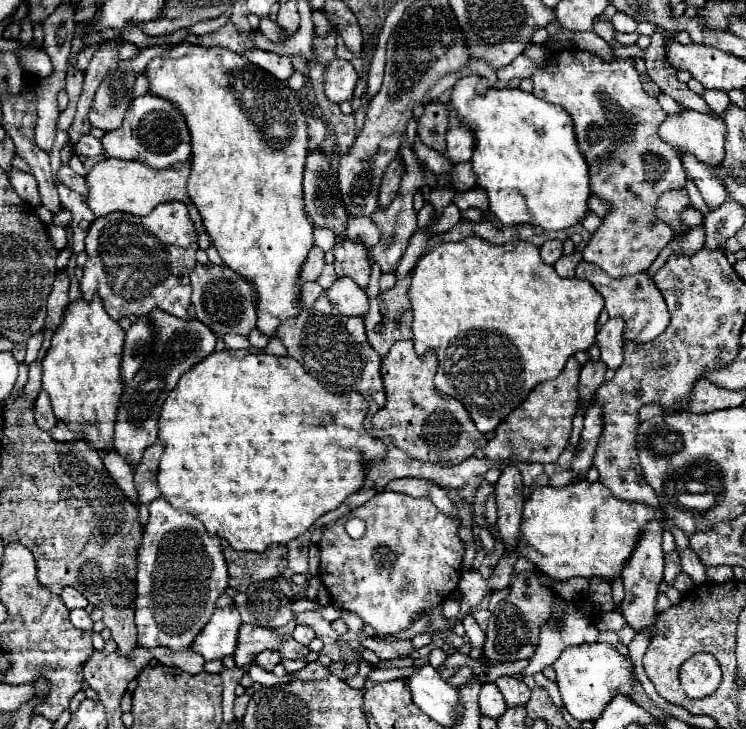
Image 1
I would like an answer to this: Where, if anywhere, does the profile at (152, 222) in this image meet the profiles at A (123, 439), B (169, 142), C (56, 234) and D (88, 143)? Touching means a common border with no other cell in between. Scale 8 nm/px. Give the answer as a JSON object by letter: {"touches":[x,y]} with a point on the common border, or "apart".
{"A":{"touches":[169,313]},"B":"apart","C":"apart","D":"apart"}

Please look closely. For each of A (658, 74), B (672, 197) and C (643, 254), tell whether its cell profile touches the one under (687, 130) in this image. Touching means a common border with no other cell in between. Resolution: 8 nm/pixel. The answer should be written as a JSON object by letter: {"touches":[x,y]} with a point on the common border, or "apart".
{"A":{"touches":[698,111]},"B":"apart","C":{"touches":[663,140]}}

